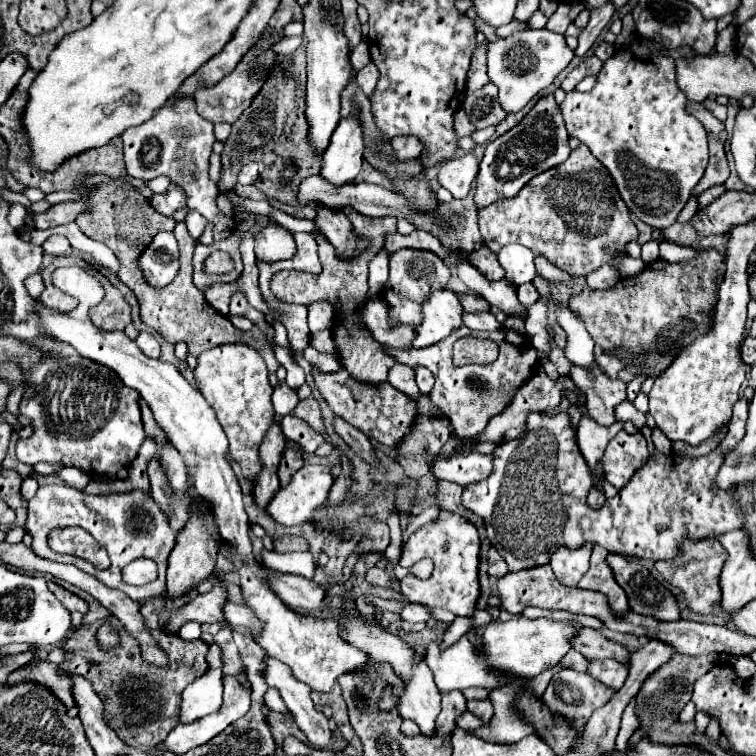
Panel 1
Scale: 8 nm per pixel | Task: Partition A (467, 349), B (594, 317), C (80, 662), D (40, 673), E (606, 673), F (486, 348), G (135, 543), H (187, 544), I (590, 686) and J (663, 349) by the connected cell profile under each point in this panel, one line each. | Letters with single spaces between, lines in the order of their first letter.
A F
B J
C
D
E
G
H
I

